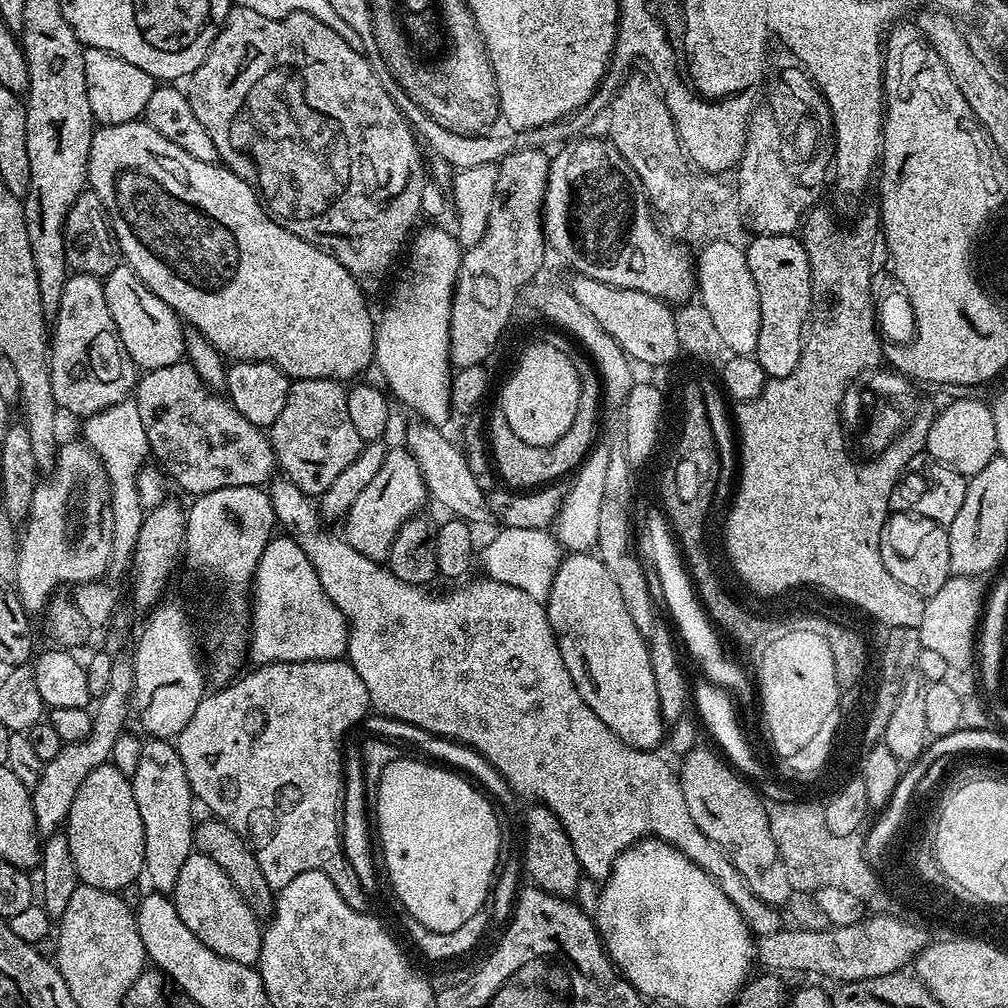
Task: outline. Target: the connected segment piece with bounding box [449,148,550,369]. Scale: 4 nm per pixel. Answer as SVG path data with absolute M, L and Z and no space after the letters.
M520 148L500 157L496 169L494 198L490 206L490 218L486 222L486 234L473 248L467 249L461 258L453 294L452 321L449 322L449 354L457 369L484 364L487 356L496 348L504 327L512 320L516 308L516 291L544 264L546 241L544 239L544 195L548 189L549 153L536 148Z

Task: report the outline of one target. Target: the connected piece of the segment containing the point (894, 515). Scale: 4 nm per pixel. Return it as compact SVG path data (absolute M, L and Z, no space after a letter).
M892 512L880 535L880 553L886 570L890 570L902 586L925 598L937 594L953 575L948 529L930 518L911 516L908 512Z

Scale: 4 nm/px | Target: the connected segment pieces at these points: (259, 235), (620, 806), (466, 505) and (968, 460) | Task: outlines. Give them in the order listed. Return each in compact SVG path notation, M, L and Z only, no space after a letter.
M143 119L131 120L121 124L106 124L93 131L88 159L88 182L91 191L96 192L106 206L108 218L112 221L112 231L116 233L116 240L120 243L120 255L127 267L132 268L147 288L155 296L162 298L162 302L166 302L166 306L173 308L181 321L187 322L195 331L204 335L224 358L232 362L257 360L277 364L292 380L326 378L352 382L359 377L356 376L359 372L373 367L377 325L374 323L374 314L372 318L372 312L364 301L366 296L359 282L331 252L298 238L272 219L268 209L260 203L256 191L245 180L238 178L238 174L225 168L223 163L198 162L198 158L190 158L190 154L186 154L182 146L170 142L170 138L162 138L162 134L158 134L158 130L154 130L154 126Z
M273 479L267 485L266 491L274 506L277 525L287 535L291 536L298 546L302 546L306 558L310 558L310 562L318 574L318 582L322 586L322 590L328 595L330 602L334 602L334 606L338 606L338 610L342 610L345 620L348 621L346 659L348 663L354 666L354 670L358 670L358 678L362 678L362 683L366 685L368 703L379 715L400 720L403 724L413 724L432 733L433 736L442 736L446 740L465 745L471 748L473 752L480 753L500 773L502 779L509 784L517 797L529 796L529 801L543 804L556 815L558 822L562 822L562 826L570 838L570 846L574 846L574 854L578 854L578 862L585 877L603 882L612 873L616 859L637 840L645 838L665 840L670 846L674 846L682 854L686 854L686 858L690 858L690 862L694 862L699 868L706 870L706 874L714 877L720 889L726 894L726 898L730 898L730 902L734 902L734 906L740 911L742 918L748 923L748 929L753 934L761 937L780 931L782 927L782 921L780 921L781 909L775 904L762 902L762 898L758 898L754 894L754 890L750 890L750 886L742 878L742 874L738 874L738 870L729 862L723 848L720 848L710 838L706 838L706 834L702 834L702 830L698 830L698 822L694 822L694 818L690 818L690 809L686 807L686 798L682 794L677 769L673 765L671 768L659 756L661 754L659 751L635 748L626 742L622 742L622 738L618 738L618 734L614 734L614 730L610 730L610 726L606 726L606 722L602 722L602 718L598 718L598 714L594 714L594 710L590 710L590 706L586 706L582 694L578 694L578 690L574 686L574 678L570 678L570 670L566 670L566 662L562 662L558 642L554 638L552 627L548 621L547 607L541 601L530 598L530 594L526 594L526 590L518 590L518 586L506 586L506 582L487 578L479 578L480 580L466 585L465 588L456 588L453 592L444 592L441 596L435 596L434 593L428 592L432 590L427 587L402 582L402 578L396 578L383 563L366 558L366 554L358 554L358 550L354 550L354 546L350 546L343 535L336 533L335 536L334 533L327 532L324 529L326 527L325 521L314 503L313 497L307 496L302 490L298 490L298 486L294 486L287 479Z
M415 422L408 428L403 443L408 451L414 454L418 466L422 470L422 478L428 487L428 495L433 501L437 500L444 508L449 508L453 517L467 520L469 525L484 524L490 520L488 510L488 497L478 482L475 481L474 474L467 466L467 458L457 445L451 444L443 436L441 429L425 422Z
M956 400L940 413L937 411L928 431L926 452L933 460L958 470L966 477L978 474L982 466L998 455L991 407L980 400Z

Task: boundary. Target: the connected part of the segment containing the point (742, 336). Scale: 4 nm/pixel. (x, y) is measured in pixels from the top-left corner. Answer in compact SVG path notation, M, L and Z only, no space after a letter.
M728 238L709 239L700 256L698 252L695 257L698 300L710 314L727 351L734 356L750 356L758 346L758 326L762 322L758 286L754 286L754 276L750 274L747 251L731 242Z

